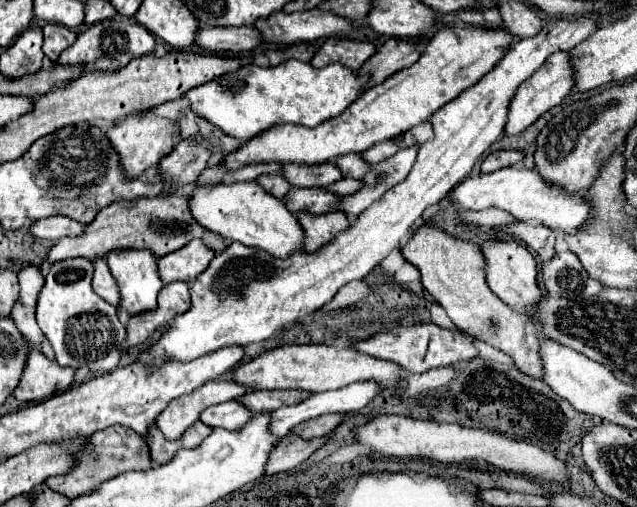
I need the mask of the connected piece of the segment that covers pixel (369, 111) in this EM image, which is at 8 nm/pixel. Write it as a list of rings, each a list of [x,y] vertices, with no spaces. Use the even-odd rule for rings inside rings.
[[[463,23],[441,27],[417,63],[367,89],[341,115],[323,121],[319,127],[295,127],[287,123],[283,123],[283,127],[271,127],[271,131],[263,131],[263,135],[245,141],[237,151],[223,155],[221,163],[227,171],[235,171],[253,163],[315,165],[347,153],[361,153],[379,141],[397,137],[427,121],[435,111],[487,75],[511,47],[513,39],[515,35],[511,35],[511,31],[483,31],[483,27]]]

